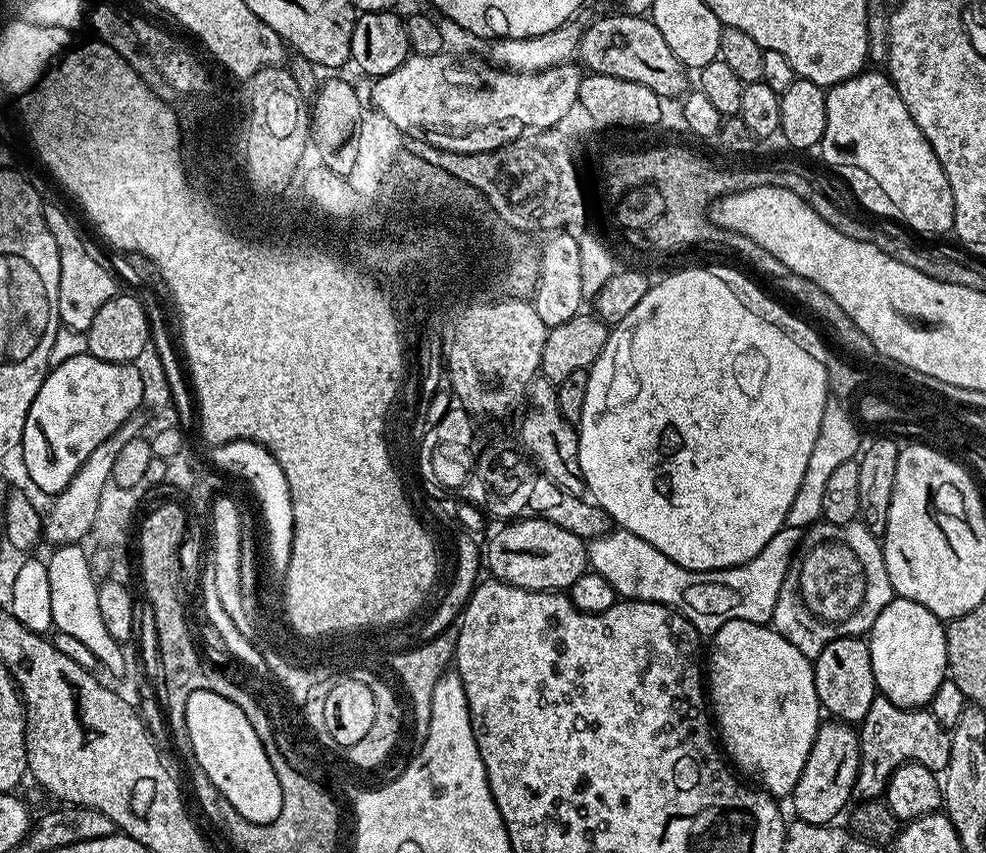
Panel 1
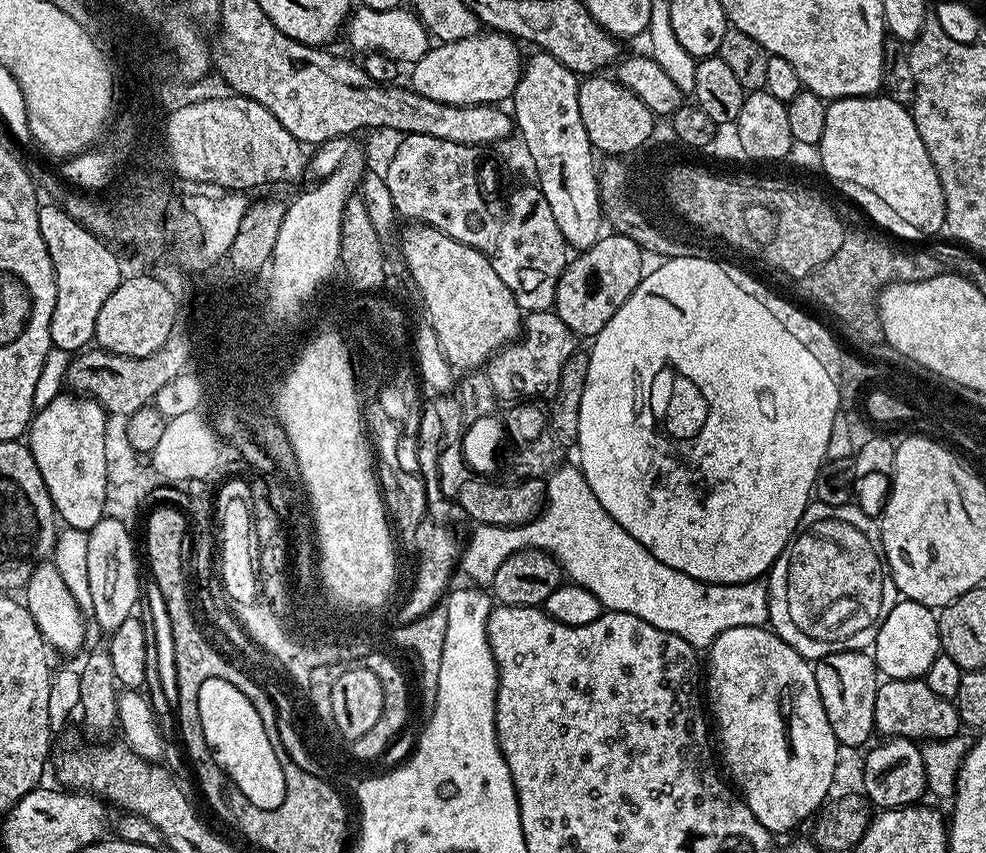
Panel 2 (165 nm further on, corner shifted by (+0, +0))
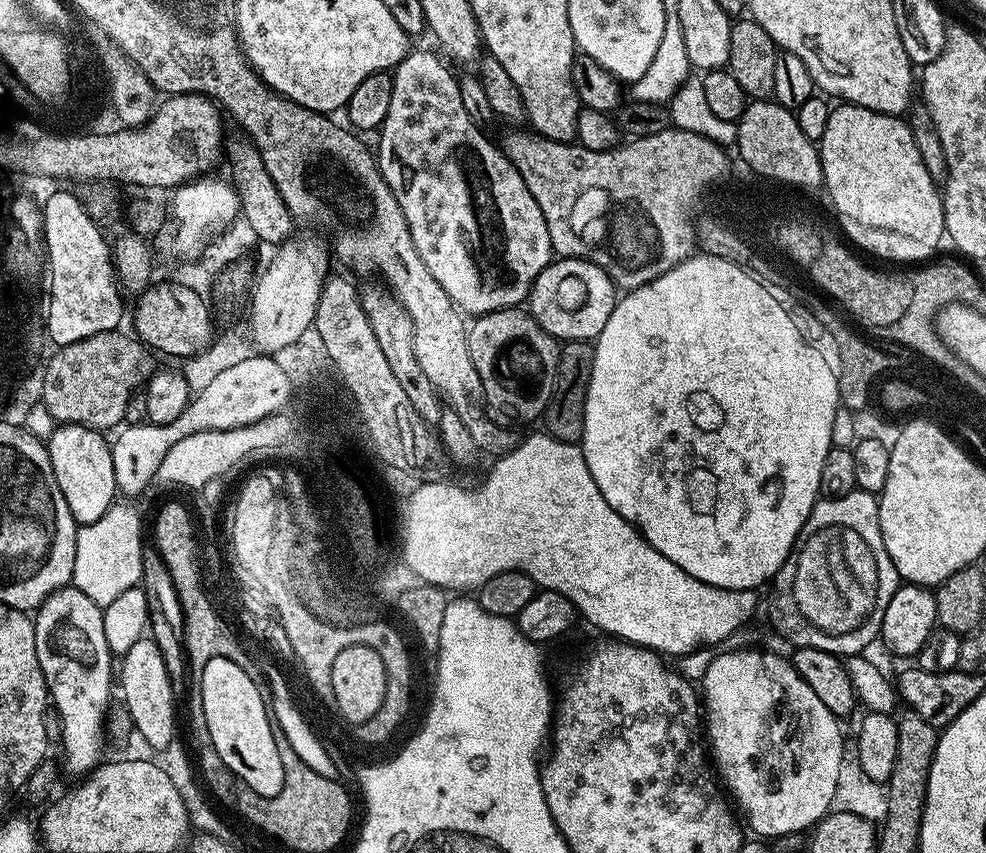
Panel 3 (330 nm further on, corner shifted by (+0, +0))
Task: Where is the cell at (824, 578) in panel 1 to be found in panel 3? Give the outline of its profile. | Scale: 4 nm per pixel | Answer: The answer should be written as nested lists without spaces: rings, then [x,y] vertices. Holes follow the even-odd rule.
[[[853,490],[847,492],[844,496],[821,498],[816,501],[810,518],[806,518],[806,522],[802,526],[802,530],[796,539],[796,544],[792,547],[791,554],[788,555],[786,562],[780,567],[779,572],[777,572],[774,577],[774,585],[776,584],[777,592],[776,597],[772,600],[772,624],[786,639],[793,640],[793,645],[795,645],[796,648],[817,648],[818,650],[826,650],[841,658],[855,656],[868,650],[864,648],[870,647],[872,639],[875,641],[877,637],[879,637],[882,618],[886,614],[886,606],[890,606],[890,598],[894,598],[894,594],[901,583],[902,581],[898,570],[894,566],[894,562],[890,562],[890,554],[886,554],[886,542],[882,542],[880,505],[877,497],[870,492]]]

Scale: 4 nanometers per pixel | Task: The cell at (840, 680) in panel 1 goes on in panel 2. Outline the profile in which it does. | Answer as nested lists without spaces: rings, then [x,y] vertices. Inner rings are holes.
[[[864,650],[835,652],[815,661],[814,667],[818,694],[822,698],[822,706],[826,710],[830,730],[834,730],[837,745],[863,749],[876,732],[874,698],[878,694],[882,680],[878,675],[875,659]]]

